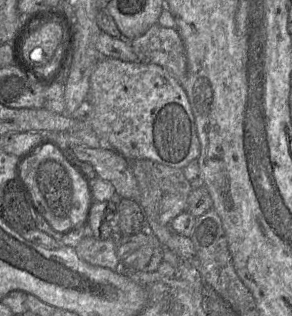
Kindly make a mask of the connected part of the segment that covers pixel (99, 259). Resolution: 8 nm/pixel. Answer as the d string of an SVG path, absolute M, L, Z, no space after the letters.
M91 235L85 236L75 247L80 259L94 266L120 271L120 260L116 254L115 238L97 240Z

